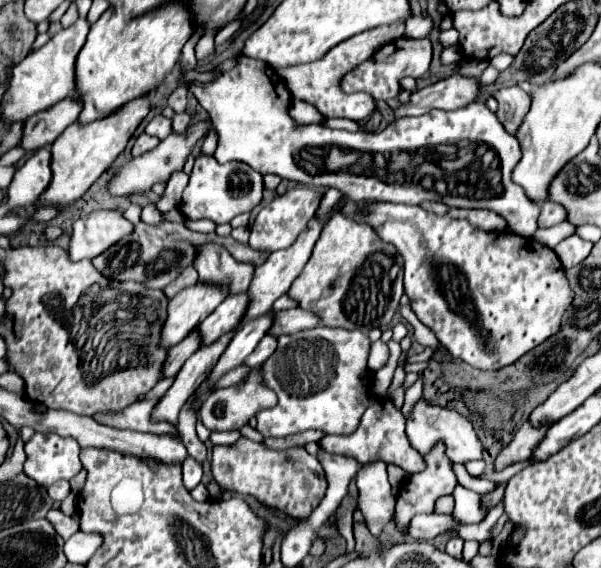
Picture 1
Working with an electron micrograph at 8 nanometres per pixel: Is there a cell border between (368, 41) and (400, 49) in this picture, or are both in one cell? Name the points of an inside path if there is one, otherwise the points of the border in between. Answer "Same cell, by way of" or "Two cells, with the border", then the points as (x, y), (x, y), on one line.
Two cells, with the border (344, 90), (341, 88), (341, 80), (349, 72), (354, 71), (358, 65), (369, 61), (383, 46), (404, 37)

